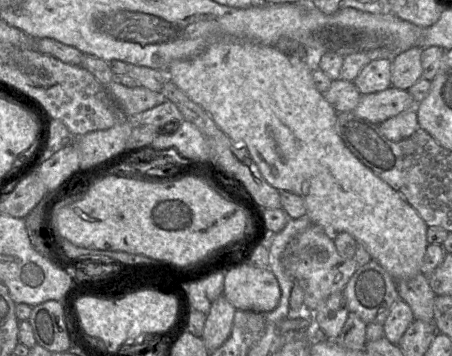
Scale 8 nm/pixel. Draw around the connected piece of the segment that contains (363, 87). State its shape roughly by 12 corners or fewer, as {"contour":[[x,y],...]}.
{"contour":[[389,59],[367,64],[353,81],[361,95],[391,87]]}

